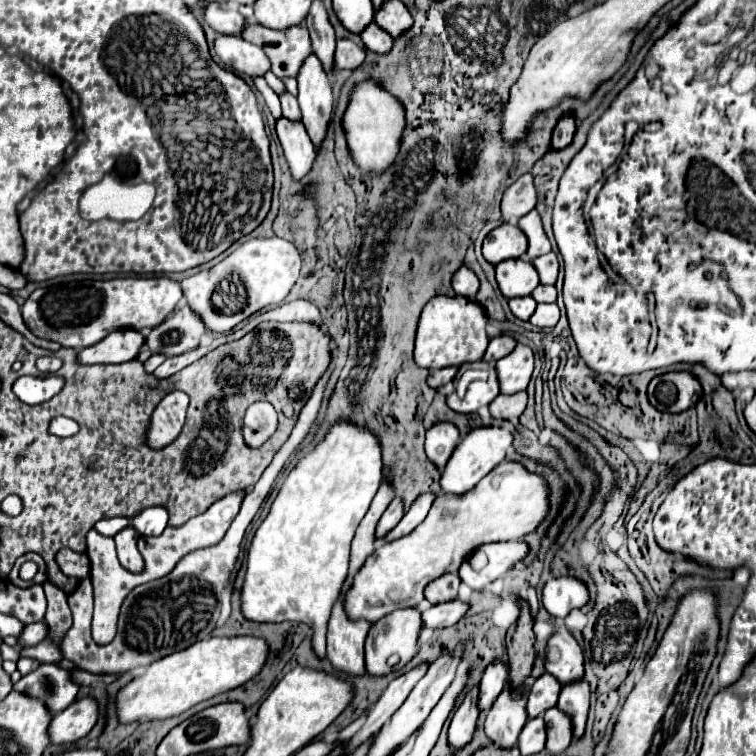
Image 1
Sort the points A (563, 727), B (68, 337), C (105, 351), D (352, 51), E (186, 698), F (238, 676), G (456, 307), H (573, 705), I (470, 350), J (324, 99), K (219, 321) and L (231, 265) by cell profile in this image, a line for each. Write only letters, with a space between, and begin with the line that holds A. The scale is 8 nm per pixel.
A
B
C
D
E F
G I
H
J
K L

